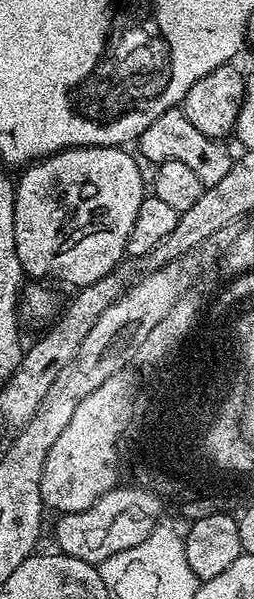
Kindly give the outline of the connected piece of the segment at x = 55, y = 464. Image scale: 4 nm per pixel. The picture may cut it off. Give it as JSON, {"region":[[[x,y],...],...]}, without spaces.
{"region":[[[124,378],[111,380],[111,383],[104,384],[99,391],[92,392],[92,396],[82,398],[82,402],[78,402],[78,408],[74,410],[74,414],[70,414],[70,422],[66,422],[66,430],[58,434],[58,442],[54,442],[54,446],[50,446],[46,454],[40,479],[40,499],[43,500],[45,509],[52,511],[53,508],[56,514],[81,512],[94,506],[94,502],[98,502],[102,494],[115,487],[113,477],[116,472],[111,468],[115,461],[113,440],[116,440],[117,432],[124,428],[125,421],[129,420],[133,406],[134,394]]]}

